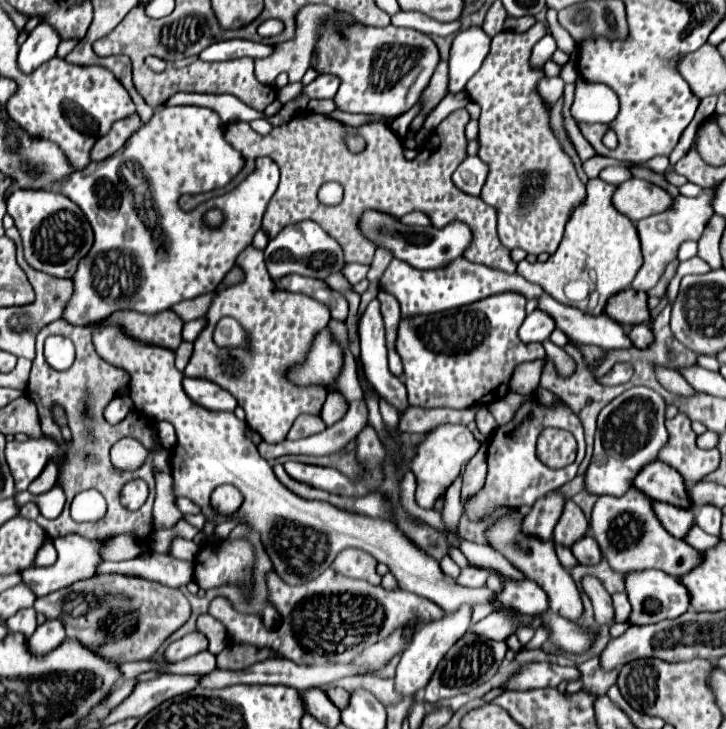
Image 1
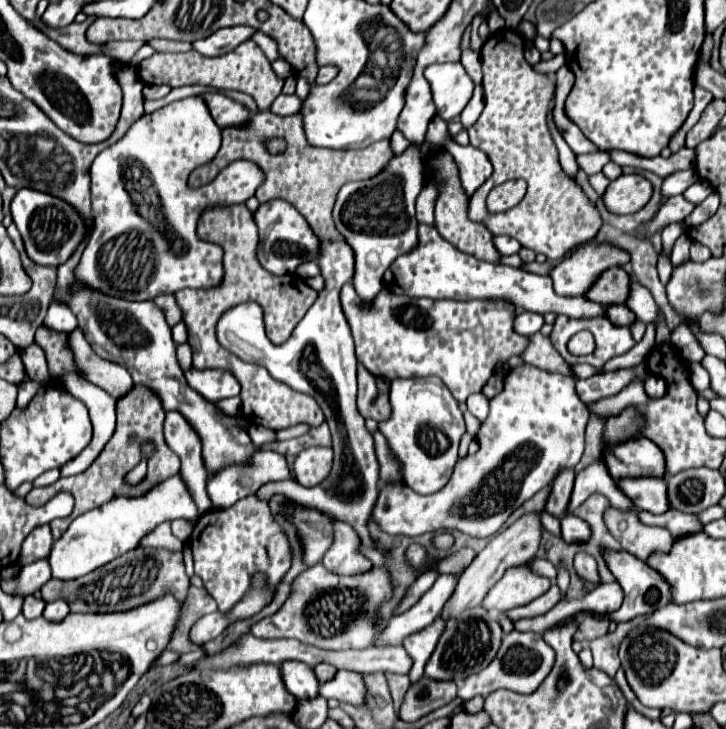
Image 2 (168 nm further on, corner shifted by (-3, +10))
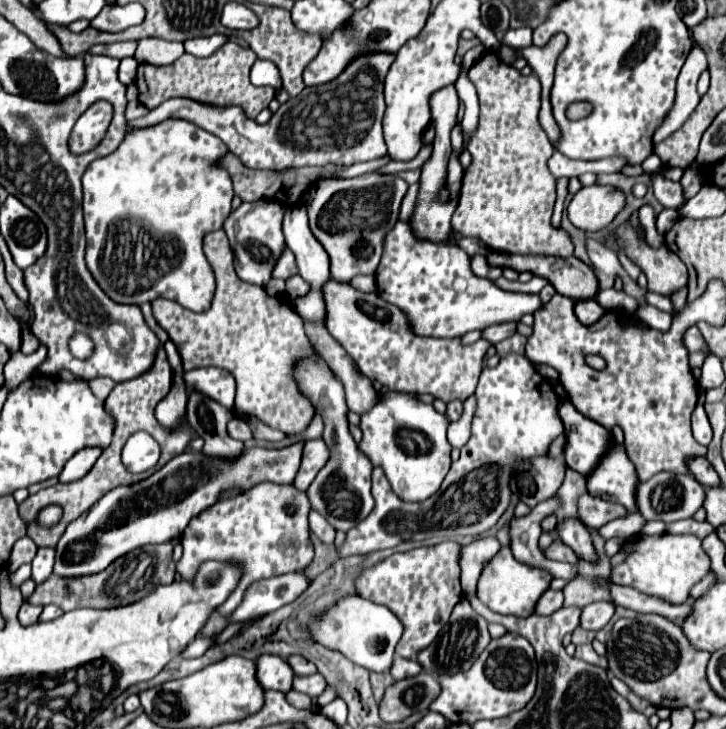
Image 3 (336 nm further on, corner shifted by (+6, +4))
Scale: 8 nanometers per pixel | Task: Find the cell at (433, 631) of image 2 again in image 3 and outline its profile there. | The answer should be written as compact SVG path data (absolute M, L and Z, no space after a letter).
M442 542L436 546L424 546L402 554L392 554L374 568L366 568L358 576L358 594L362 598L372 598L374 602L384 604L400 618L404 634L396 646L398 656L416 658L418 652L438 636L438 632L450 618L452 608L462 600L460 556L462 548L458 542Z

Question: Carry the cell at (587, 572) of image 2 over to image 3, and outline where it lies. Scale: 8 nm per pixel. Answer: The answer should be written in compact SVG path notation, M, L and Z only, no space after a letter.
M552 542L552 546L550 546L544 554L546 554L546 558L550 558L550 560L568 562L568 564L578 564L578 556L574 556L574 552L570 552L570 548L566 548L566 544L556 544L556 542Z

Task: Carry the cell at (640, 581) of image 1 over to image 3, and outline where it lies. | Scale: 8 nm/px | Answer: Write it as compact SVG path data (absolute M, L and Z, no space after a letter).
M566 520L564 524L558 524L558 532L560 532L562 542L566 546L570 546L578 554L578 558L582 558L590 564L598 562L590 532L586 530L586 526L580 520Z

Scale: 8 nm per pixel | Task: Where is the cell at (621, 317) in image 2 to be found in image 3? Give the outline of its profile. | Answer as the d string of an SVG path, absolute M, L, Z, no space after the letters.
M580 300L580 302L576 302L574 312L576 312L576 316L578 316L578 320L582 324L594 324L606 314L606 310L596 300Z

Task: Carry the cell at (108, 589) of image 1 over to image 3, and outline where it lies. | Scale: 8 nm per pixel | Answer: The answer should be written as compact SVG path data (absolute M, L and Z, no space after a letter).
M148 544L148 546L142 546L114 560L106 570L92 574L92 576L60 578L52 574L46 582L36 586L28 602L36 606L56 604L64 612L70 612L76 608L98 608L98 610L118 608L118 606L126 606L126 604L142 600L144 596L154 592L160 584L172 584L174 574L176 574L176 566L172 562L172 546L170 544Z

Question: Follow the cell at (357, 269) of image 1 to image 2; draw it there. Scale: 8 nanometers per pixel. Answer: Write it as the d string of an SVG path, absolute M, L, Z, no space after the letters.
M319 238L317 266L321 270L325 286L323 290L319 290L317 300L307 310L305 318L297 324L297 328L285 344L275 346L269 342L265 332L261 332L261 306L255 302L239 304L231 308L227 314L223 314L223 318L217 324L217 338L227 350L237 354L241 360L265 366L275 380L289 384L297 392L313 396L321 406L325 420L331 428L335 452L331 474L313 488L303 488L293 480L283 480L277 482L277 492L297 500L303 506L317 508L323 514L331 514L333 518L351 524L359 534L361 542L373 546L367 532L367 522L379 494L379 462L375 456L373 438L365 428L365 418L359 414L355 404L357 358L353 350L351 330L339 302L341 286L345 282L351 282L353 278L353 264L355 262L351 248L345 242L331 242Z

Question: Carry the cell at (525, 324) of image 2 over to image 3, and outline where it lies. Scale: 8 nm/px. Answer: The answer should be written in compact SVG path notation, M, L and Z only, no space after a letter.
M504 322L504 324L494 324L494 326L486 328L482 338L490 340L492 344L498 344L498 342L502 342L506 336L512 336L514 332L516 332L516 324L514 324L514 322Z

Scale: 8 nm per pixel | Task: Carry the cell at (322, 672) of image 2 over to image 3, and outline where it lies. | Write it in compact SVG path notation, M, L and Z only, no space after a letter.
M290 656L290 658L288 658L288 664L292 666L292 670L294 670L296 676L310 676L310 674L318 672L316 666L314 666L310 660L302 658L302 656Z

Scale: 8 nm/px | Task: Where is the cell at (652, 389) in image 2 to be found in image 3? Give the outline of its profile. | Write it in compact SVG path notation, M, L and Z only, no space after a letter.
M614 426L612 436L616 440L614 448L588 476L588 492L590 496L602 500L614 500L616 504L622 504L628 512L638 512L638 504L634 500L634 492L638 490L636 486L640 484L638 472L624 452L622 428Z

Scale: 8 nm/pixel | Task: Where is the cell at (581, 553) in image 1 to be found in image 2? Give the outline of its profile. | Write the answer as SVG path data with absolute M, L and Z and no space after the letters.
M567 514L561 518L561 536L565 538L565 542L585 542L591 536L589 524L583 522L581 518Z

